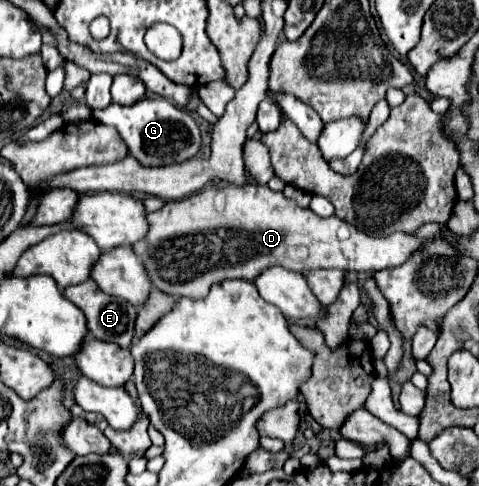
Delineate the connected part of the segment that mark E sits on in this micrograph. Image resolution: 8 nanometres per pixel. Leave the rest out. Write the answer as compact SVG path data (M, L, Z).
M84 281L80 285L72 285L64 289L64 297L70 299L74 305L80 307L80 311L86 315L88 321L88 331L96 339L102 341L112 341L120 347L130 347L132 337L134 337L134 319L136 319L136 307L130 305L128 301L122 301L120 297L112 297L102 293L94 281Z

